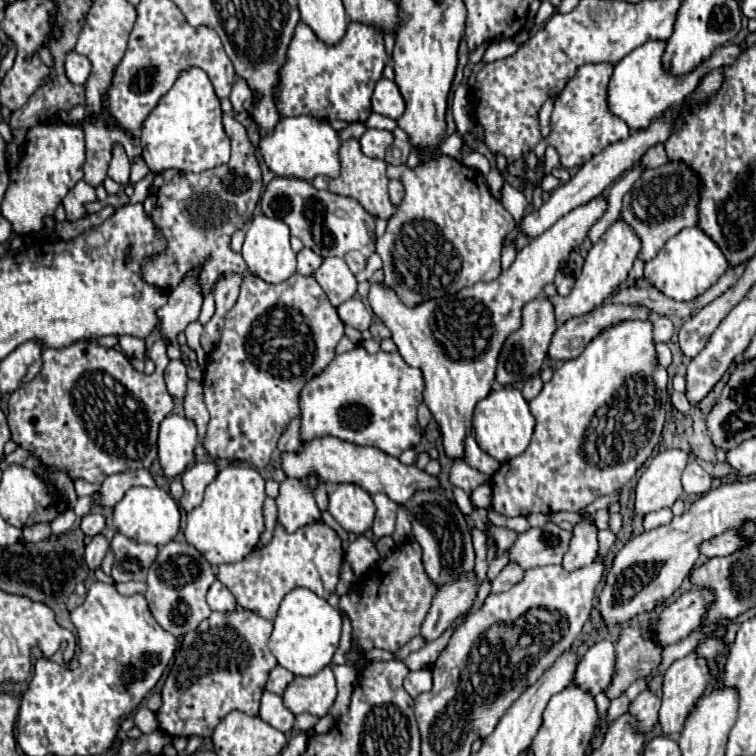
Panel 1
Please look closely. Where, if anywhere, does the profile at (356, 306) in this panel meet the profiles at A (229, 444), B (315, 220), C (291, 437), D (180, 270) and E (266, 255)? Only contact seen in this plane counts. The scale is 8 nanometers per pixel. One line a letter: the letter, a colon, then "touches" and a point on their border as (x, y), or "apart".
A: touches (339, 316)
B: apart
C: apart
D: apart
E: apart

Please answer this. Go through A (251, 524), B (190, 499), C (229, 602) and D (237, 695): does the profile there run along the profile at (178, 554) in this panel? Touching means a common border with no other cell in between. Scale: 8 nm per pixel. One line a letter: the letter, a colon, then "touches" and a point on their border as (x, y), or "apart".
A: touches (200, 553)
B: apart
C: touches (206, 596)
D: touches (197, 626)

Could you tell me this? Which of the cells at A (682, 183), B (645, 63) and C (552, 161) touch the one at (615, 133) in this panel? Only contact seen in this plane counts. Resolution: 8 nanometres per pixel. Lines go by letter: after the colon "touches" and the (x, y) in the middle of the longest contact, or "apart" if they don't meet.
A: apart
B: touches (607, 103)
C: touches (557, 152)

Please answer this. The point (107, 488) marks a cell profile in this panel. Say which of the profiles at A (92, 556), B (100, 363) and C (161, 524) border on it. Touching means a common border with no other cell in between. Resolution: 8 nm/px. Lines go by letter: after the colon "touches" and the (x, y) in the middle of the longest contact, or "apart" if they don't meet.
A: apart
B: touches (124, 471)
C: touches (130, 488)

